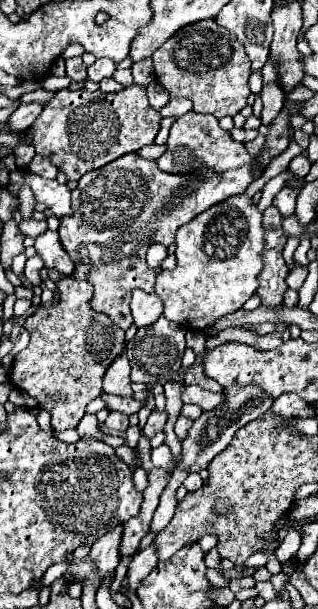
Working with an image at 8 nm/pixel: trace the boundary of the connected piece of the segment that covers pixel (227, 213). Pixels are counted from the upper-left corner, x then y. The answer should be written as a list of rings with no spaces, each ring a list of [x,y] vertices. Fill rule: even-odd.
[[[236,195],[228,197],[226,201],[210,207],[208,211],[194,217],[190,223],[182,225],[176,233],[176,269],[162,271],[156,277],[156,295],[164,303],[164,317],[186,325],[188,329],[204,329],[212,321],[216,321],[222,315],[238,311],[256,291],[258,287],[258,273],[262,269],[262,251],[264,251],[264,239],[262,239],[262,213],[252,205],[250,197]]]

